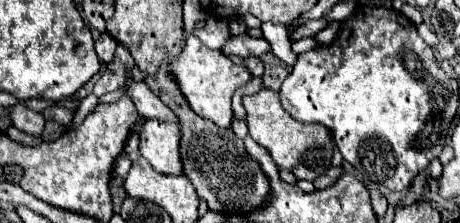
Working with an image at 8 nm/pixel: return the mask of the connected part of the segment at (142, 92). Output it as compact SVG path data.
M128 72L128 96L132 96L136 110L142 118L146 120L164 120L164 122L172 122L178 124L176 116L172 116L172 112L160 102L160 98L156 94L152 94L152 90L144 84L144 82L132 82L130 80L130 72Z

